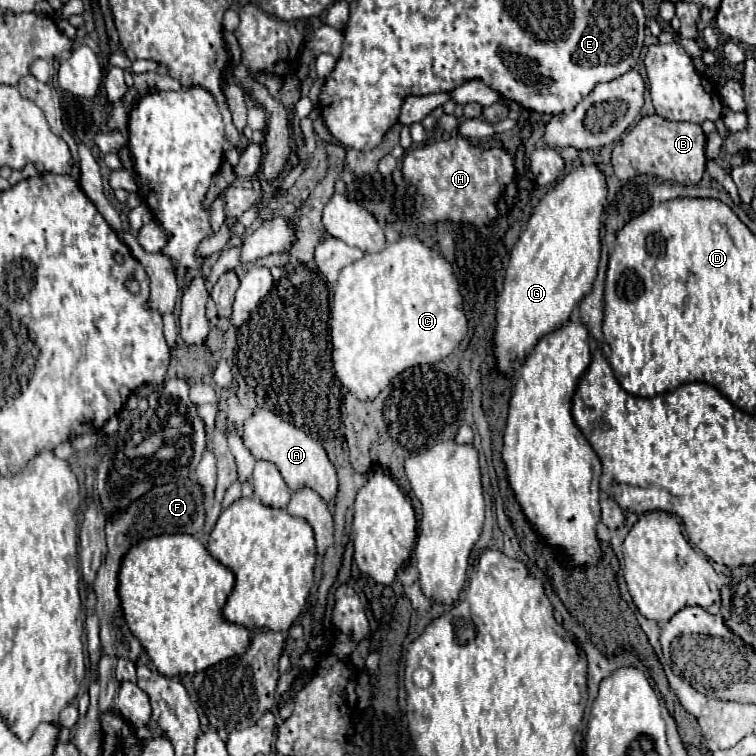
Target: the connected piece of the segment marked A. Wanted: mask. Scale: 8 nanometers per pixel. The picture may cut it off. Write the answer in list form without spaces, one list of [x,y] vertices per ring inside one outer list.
[[[256,409],[256,413],[244,423],[242,441],[256,459],[270,461],[278,467],[290,491],[300,491],[302,487],[310,487],[318,491],[318,495],[328,503],[330,509],[334,509],[334,499],[338,491],[336,469],[330,463],[324,447],[316,439],[306,435],[302,429],[296,429],[292,423],[280,419],[278,415],[270,413],[268,409]]]

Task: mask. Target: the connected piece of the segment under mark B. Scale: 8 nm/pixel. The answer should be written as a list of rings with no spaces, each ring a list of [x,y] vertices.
[[[660,115],[640,117],[628,133],[616,141],[612,149],[612,167],[618,179],[628,181],[636,175],[656,175],[664,181],[692,185],[698,183],[706,171],[706,135],[696,123],[676,123]]]

